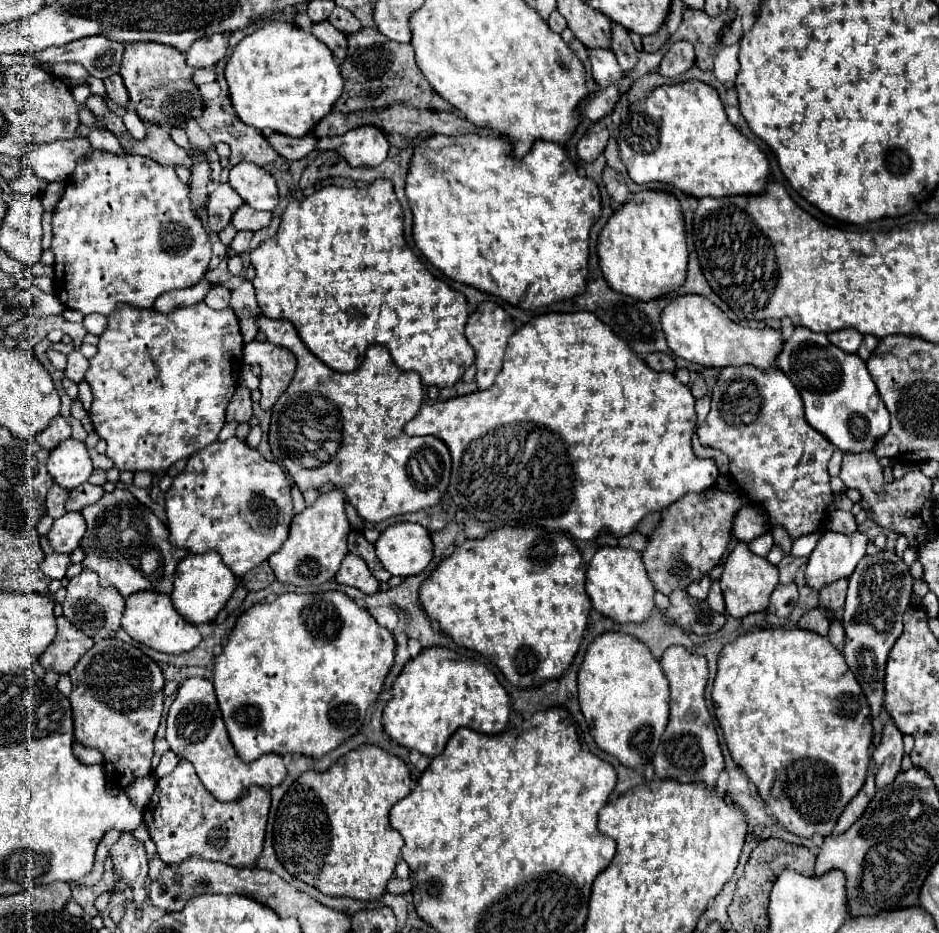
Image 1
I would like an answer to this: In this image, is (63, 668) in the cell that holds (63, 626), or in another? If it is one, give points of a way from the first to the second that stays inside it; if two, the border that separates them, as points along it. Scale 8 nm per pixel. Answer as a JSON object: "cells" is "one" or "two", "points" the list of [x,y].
{"cells":"one","points":[[60,647]]}

